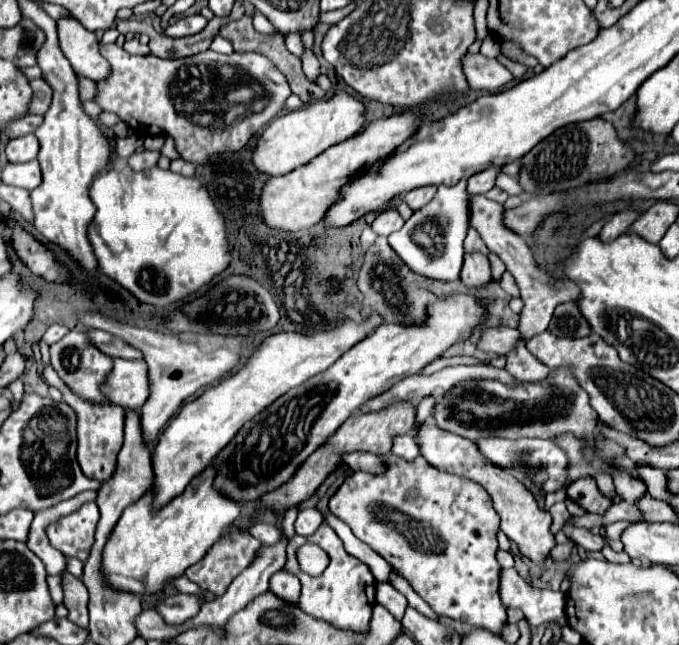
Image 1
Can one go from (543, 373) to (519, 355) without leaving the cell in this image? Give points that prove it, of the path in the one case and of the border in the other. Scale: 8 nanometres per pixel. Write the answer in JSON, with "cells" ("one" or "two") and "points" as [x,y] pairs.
{"cells":"one","points":[[531,365]]}

